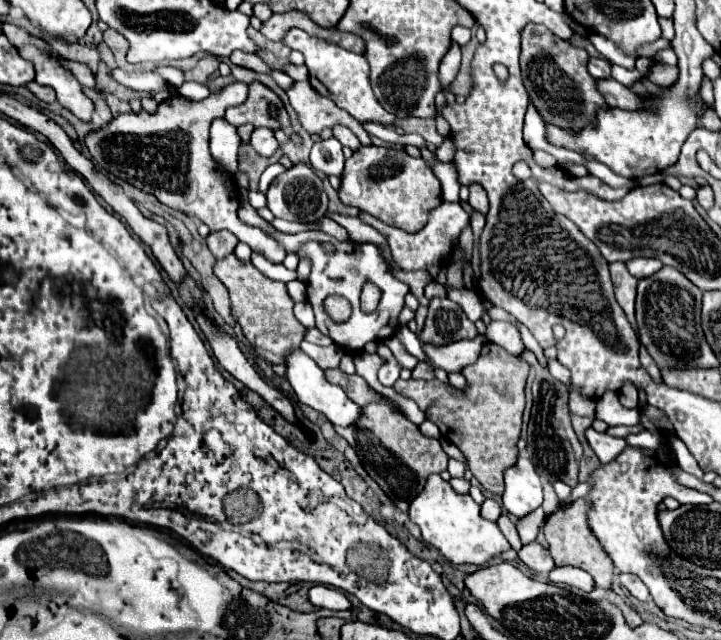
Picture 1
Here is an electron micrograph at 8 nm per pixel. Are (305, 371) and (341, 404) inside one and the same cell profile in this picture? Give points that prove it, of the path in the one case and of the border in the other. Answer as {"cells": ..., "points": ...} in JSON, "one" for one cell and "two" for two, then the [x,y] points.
{"cells":"one","points":[[320,391]]}

